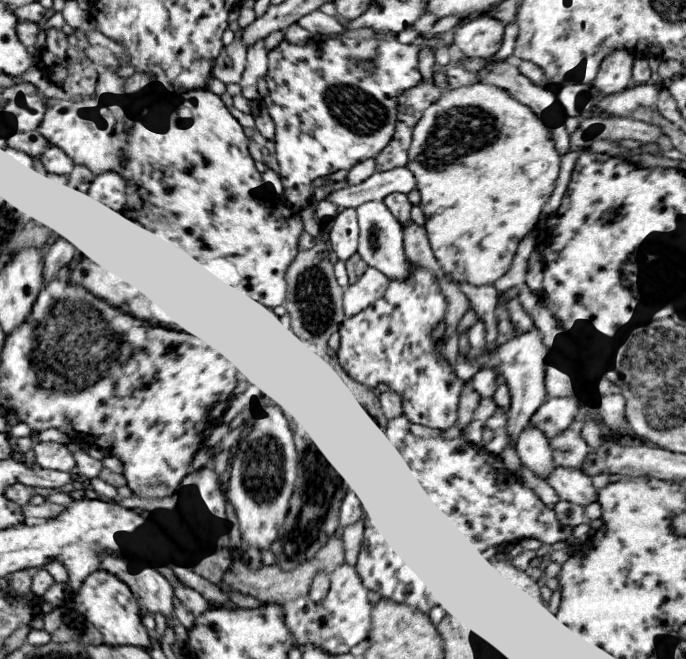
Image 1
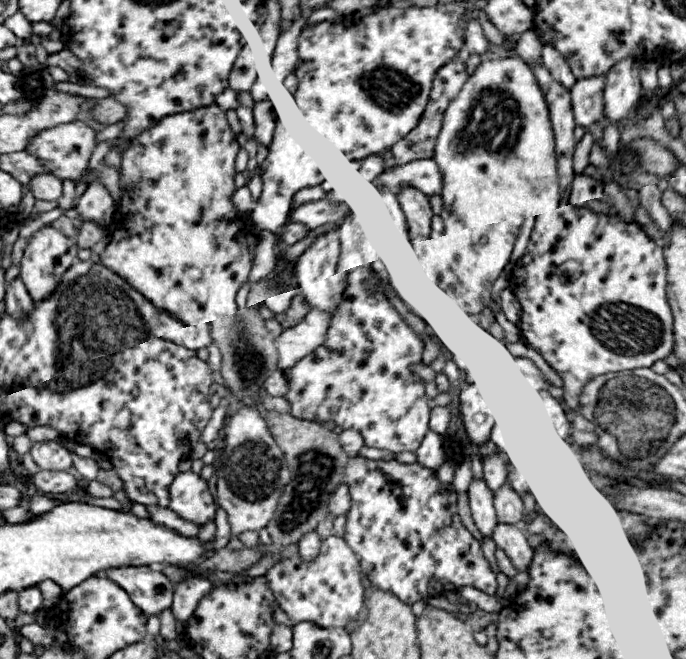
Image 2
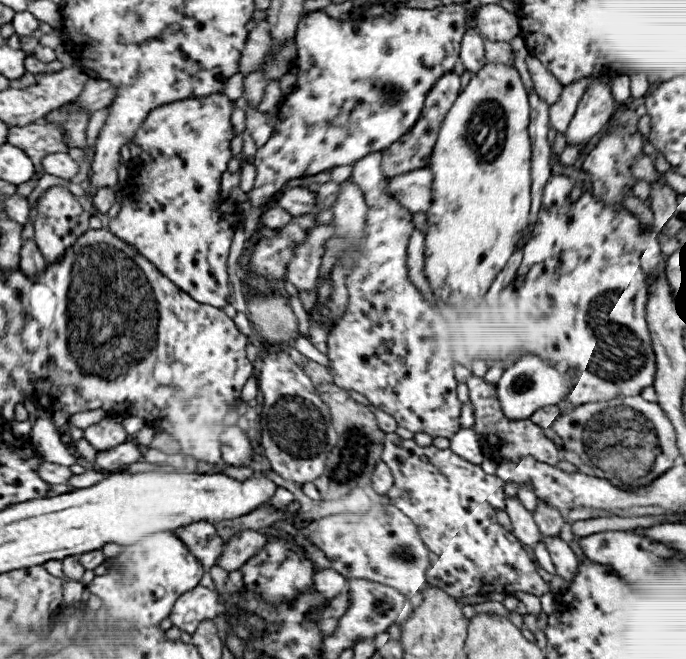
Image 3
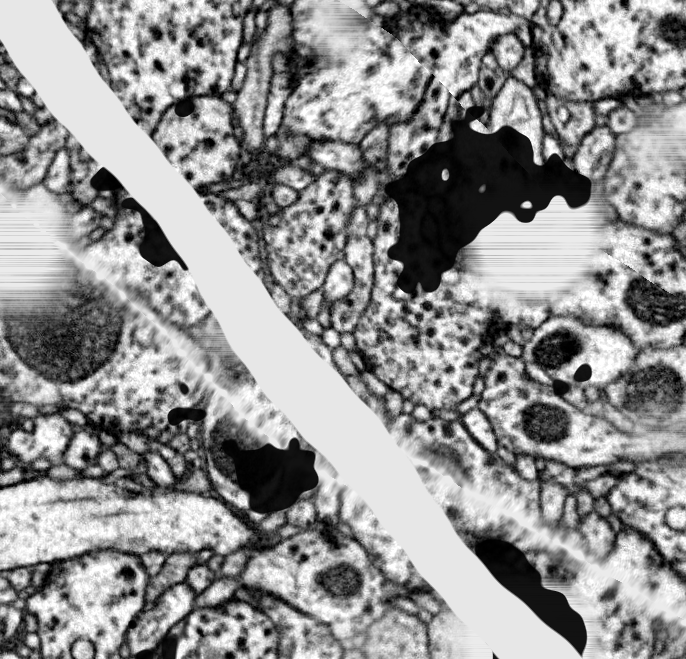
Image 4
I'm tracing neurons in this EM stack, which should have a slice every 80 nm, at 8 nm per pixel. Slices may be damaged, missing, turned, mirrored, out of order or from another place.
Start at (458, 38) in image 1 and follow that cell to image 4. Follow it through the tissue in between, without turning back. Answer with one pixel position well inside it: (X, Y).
(508, 50)

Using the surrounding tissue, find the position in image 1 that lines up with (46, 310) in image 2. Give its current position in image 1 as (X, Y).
(13, 331)

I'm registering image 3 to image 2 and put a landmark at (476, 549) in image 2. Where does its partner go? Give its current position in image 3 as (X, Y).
(518, 551)

